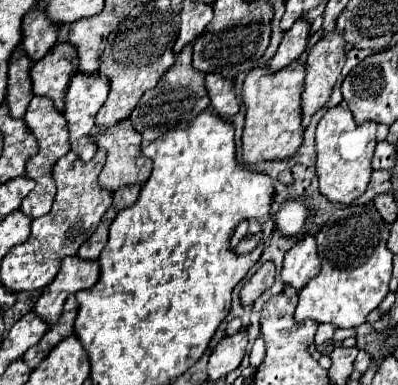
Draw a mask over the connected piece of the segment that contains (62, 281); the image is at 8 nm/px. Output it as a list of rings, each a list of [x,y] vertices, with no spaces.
[[[77,256],[65,258],[55,280],[43,290],[35,304],[35,314],[39,314],[49,326],[53,326],[63,310],[65,298],[79,290],[91,288],[99,280],[99,262],[83,260]]]

